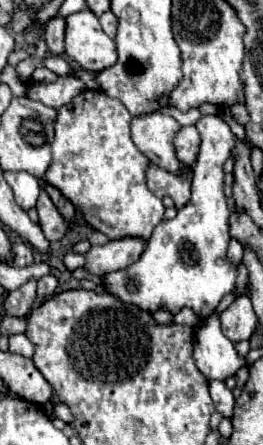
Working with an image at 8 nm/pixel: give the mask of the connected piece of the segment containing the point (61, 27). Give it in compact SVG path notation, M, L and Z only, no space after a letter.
M54 17L46 25L46 45L50 53L62 53L64 51L64 33L66 33L66 19Z

